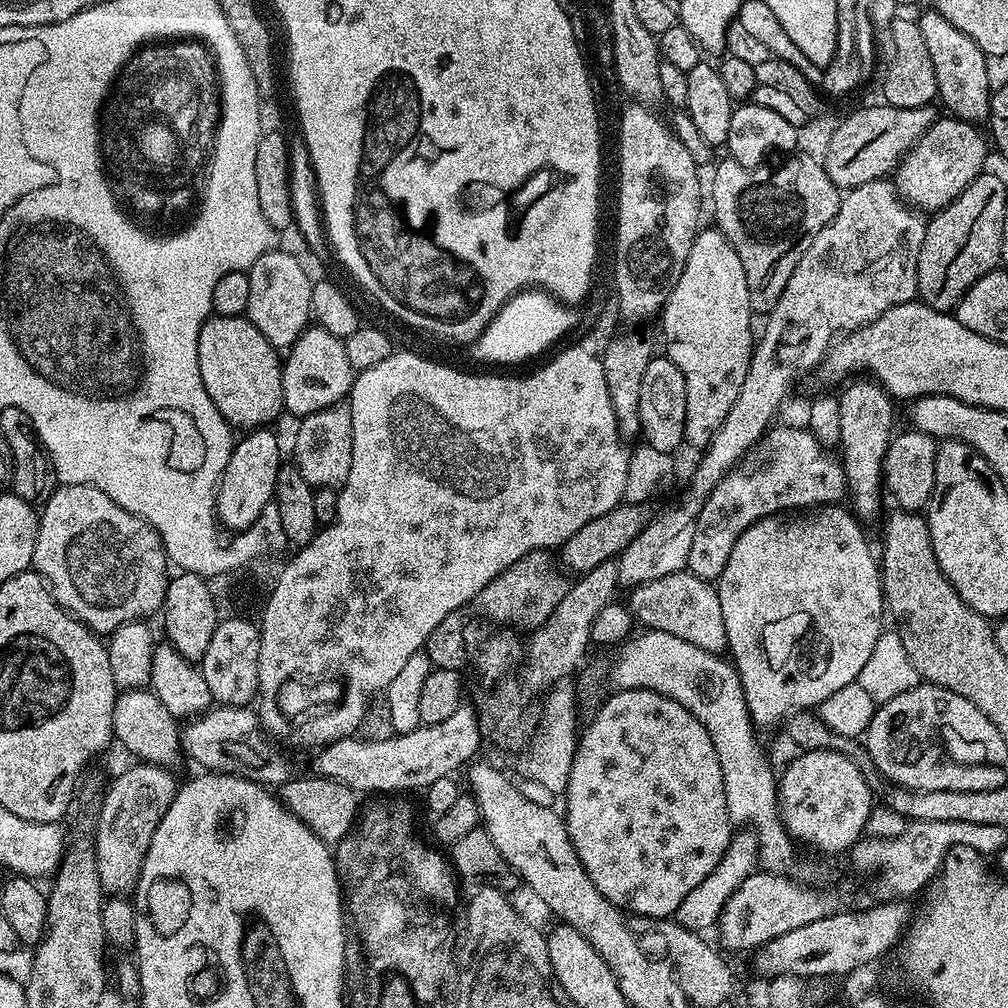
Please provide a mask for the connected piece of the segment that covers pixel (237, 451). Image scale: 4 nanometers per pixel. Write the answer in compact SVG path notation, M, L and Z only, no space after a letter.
M271 427L254 428L243 433L244 436L235 441L232 457L226 470L220 475L220 485L216 488L216 518L225 529L233 533L242 532L258 519L266 510L268 504L273 503L276 494L276 479L282 467L280 460L280 440L272 433Z

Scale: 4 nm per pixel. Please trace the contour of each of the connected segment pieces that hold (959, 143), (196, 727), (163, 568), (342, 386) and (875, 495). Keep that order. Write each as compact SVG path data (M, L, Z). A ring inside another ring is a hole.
M947 119L935 120L926 130L926 134L922 134L919 142L900 159L900 163L894 169L894 183L900 199L924 214L935 214L951 200L958 198L958 194L962 194L962 190L966 190L966 186L970 186L970 182L974 182L974 178L985 171L984 159L988 156L988 148L990 152L989 141L977 125L967 124L965 120Z
M213 706L189 724L192 725L181 731L180 742L183 751L188 751L193 762L201 764L201 769L241 776L261 786L279 786L293 775L287 758L262 730L259 715L251 707Z
M60 484L56 491L53 492L52 497L39 509L38 519L40 525L36 535L32 568L39 572L40 577L46 581L57 604L65 612L70 613L74 619L82 621L90 631L97 634L111 634L123 624L129 624L135 620L144 620L148 618L151 612L159 613L163 609L164 595L168 589L168 581L170 579L170 571L168 572L170 561L168 555L164 553L164 544L161 542L159 534L142 518L122 510L122 506L118 506L113 500L106 498L106 494L102 494L102 490L98 490L94 486L89 484Z
M319 326L305 328L291 348L287 349L280 373L284 412L295 418L303 418L341 403L351 393L354 379L350 358L346 358L344 341Z
M871 378L853 379L848 386L849 388L844 393L840 392L838 396L841 408L839 447L842 451L844 450L842 463L848 479L847 495L850 500L852 496L851 511L857 517L865 518L864 516L874 515L880 508L884 459L888 443L892 441L894 435L894 429L892 429L892 404L894 405L894 400Z

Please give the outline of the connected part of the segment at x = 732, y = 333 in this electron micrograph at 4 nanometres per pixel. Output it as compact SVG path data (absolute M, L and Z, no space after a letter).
M715 226L701 227L690 246L690 254L682 266L680 276L668 295L662 311L659 313L660 332L664 335L664 348L668 359L682 370L682 378L686 382L686 426L685 441L693 444L697 450L708 447L712 435L726 422L726 414L734 406L738 394L742 390L742 382L746 382L746 374L750 370L754 332L752 336L752 319L754 313L750 306L750 290L746 290L746 270L742 270L742 262L738 254L730 246L728 239Z

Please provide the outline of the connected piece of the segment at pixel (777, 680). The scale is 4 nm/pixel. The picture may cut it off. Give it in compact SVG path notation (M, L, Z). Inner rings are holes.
M820 506L815 510L801 511L799 514L767 516L747 528L738 538L738 542L734 542L734 550L730 550L730 558L714 587L718 594L718 602L722 602L722 618L726 622L730 660L740 676L749 716L757 729L772 728L775 724L783 725L788 717L815 709L823 700L830 698L830 694L842 690L842 686L859 681L862 666L866 666L866 658L870 658L870 650L874 650L874 642L878 642L885 627L883 616L886 616L884 585L878 556L875 551L872 553L859 523L861 524L861 521L844 506Z

